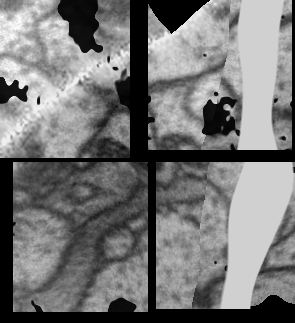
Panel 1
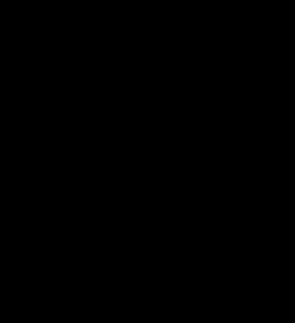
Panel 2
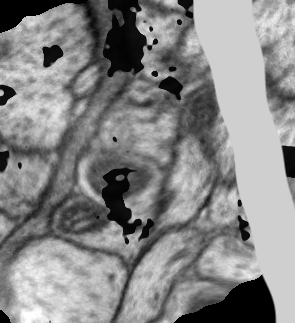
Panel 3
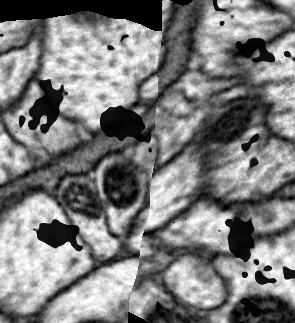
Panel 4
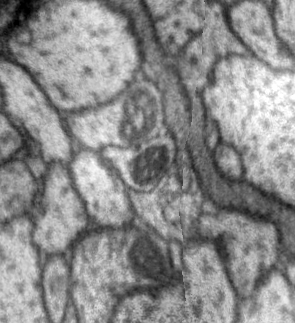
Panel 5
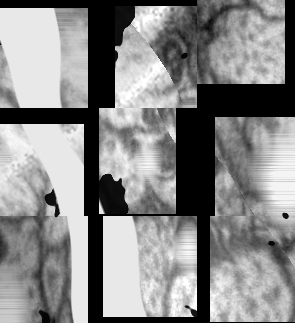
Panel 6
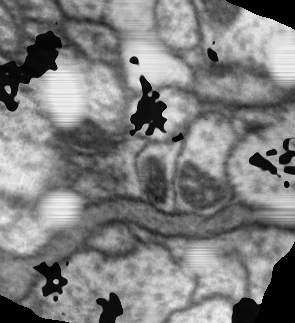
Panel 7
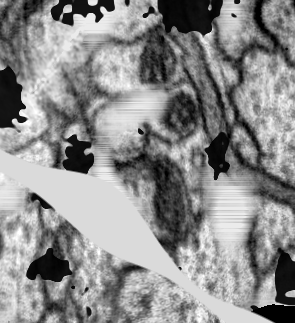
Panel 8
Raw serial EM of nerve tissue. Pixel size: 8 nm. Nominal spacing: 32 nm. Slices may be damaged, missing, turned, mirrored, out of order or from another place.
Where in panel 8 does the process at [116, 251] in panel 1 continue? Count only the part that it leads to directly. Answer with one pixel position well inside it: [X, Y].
[243, 142]

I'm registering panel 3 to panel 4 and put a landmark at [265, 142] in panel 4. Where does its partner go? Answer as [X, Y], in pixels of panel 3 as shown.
[282, 110]

